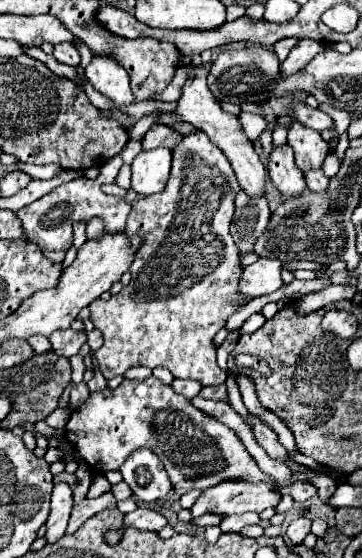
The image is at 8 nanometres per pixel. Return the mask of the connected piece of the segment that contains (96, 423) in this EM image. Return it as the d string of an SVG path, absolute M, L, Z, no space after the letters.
M153 375L145 381L125 379L117 389L91 393L67 421L65 437L89 467L103 473L119 469L137 449L151 449L159 455L179 495L191 489L203 491L227 479L271 481L227 425L193 407L187 397L175 393Z

